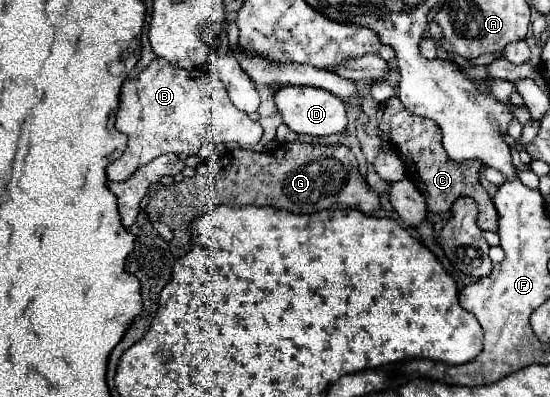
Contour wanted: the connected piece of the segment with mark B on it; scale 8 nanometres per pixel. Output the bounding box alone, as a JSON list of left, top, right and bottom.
[107,59,263,183]

